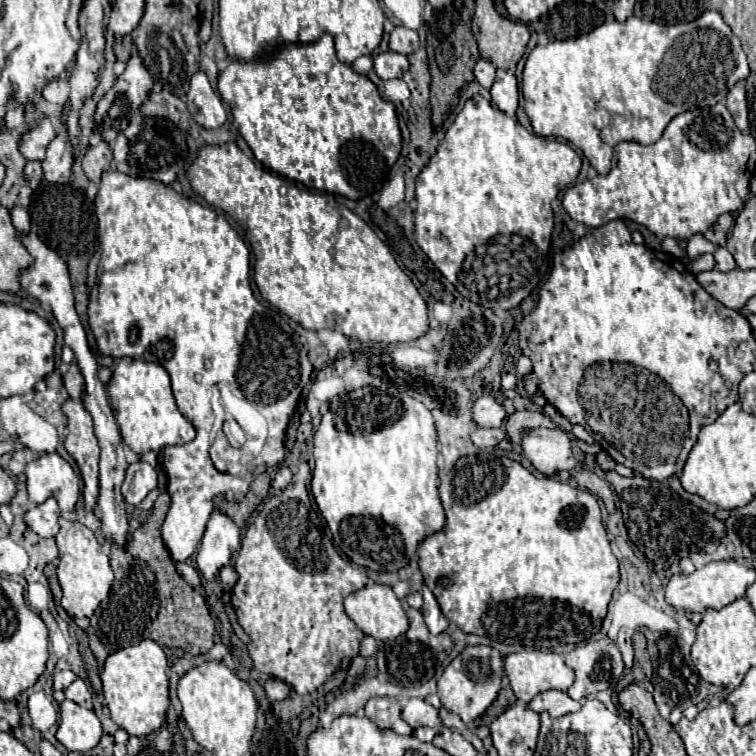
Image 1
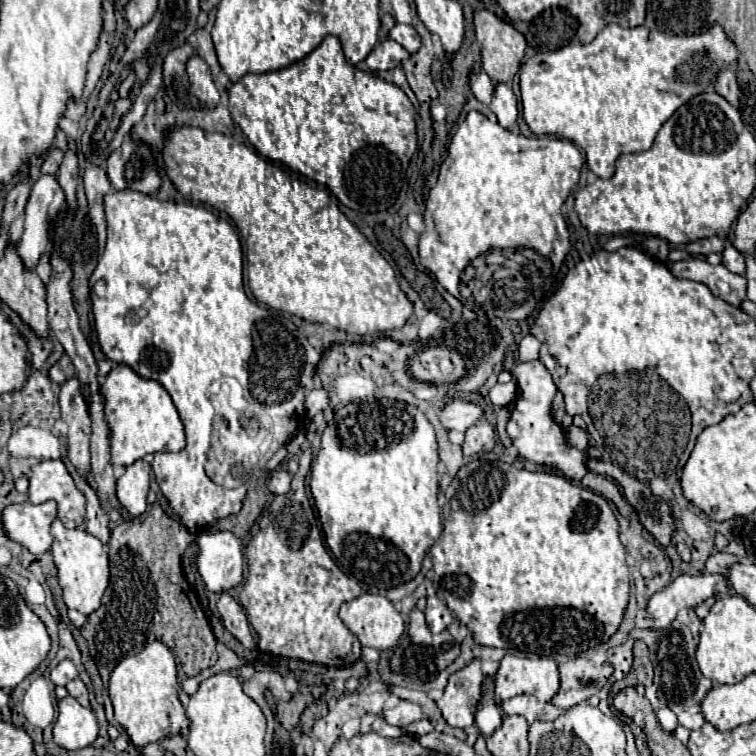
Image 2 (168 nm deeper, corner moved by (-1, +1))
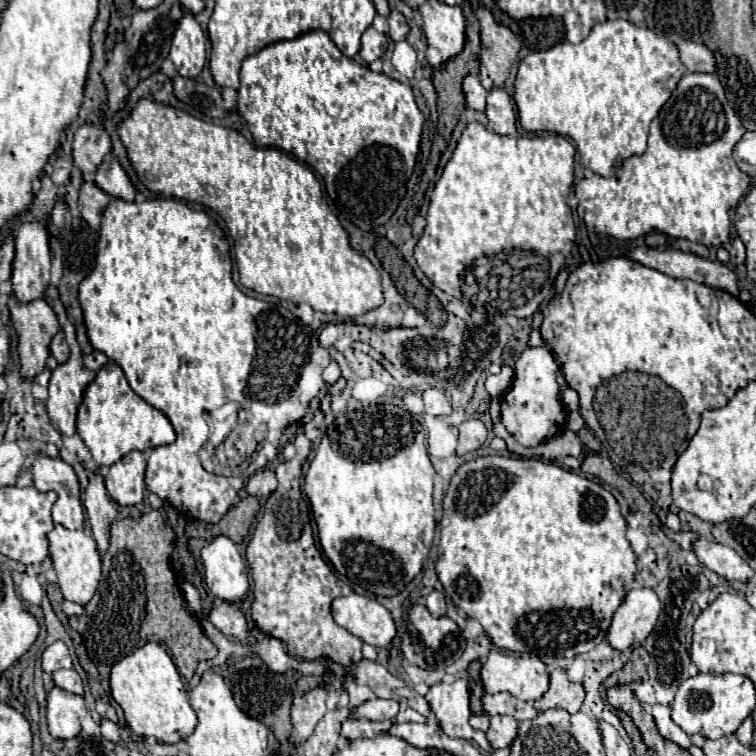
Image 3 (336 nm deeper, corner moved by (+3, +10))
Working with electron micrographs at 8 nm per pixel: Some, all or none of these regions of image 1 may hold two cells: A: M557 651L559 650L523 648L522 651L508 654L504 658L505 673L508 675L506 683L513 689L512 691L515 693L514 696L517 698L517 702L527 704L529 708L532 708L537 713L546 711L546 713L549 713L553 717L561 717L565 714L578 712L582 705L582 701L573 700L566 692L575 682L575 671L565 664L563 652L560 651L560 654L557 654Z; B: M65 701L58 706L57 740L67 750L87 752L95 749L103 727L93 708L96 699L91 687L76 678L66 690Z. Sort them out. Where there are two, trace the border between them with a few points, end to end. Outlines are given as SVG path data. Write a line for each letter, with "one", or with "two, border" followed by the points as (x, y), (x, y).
A: two, border (565, 691), (555, 688), (547, 689), (539, 693), (528, 705)
B: two, border (65, 699), (70, 699), (88, 709), (92, 709)

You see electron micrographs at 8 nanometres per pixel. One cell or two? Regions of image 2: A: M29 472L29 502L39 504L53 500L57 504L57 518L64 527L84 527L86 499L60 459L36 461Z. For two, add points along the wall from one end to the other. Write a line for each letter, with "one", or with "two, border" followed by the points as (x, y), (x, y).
A: one

